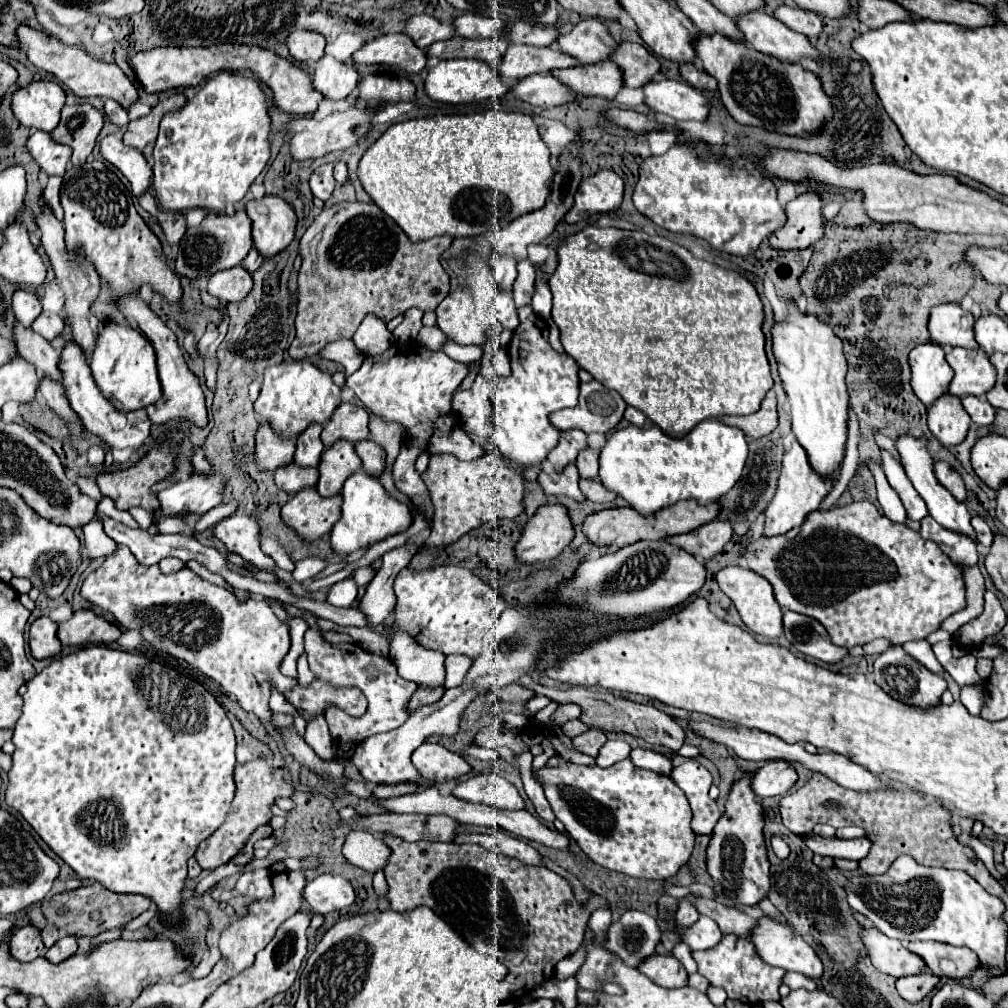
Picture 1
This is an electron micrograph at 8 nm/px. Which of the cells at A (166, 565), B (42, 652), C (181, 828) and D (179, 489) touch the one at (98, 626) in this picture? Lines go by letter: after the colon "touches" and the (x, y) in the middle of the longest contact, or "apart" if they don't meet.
A: apart
B: touches (57, 636)
C: touches (95, 644)
D: apart

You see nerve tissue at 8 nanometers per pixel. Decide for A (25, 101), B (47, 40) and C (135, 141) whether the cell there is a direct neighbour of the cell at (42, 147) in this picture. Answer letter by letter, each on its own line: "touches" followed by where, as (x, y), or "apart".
A: touches (41, 130)
B: apart
C: apart

